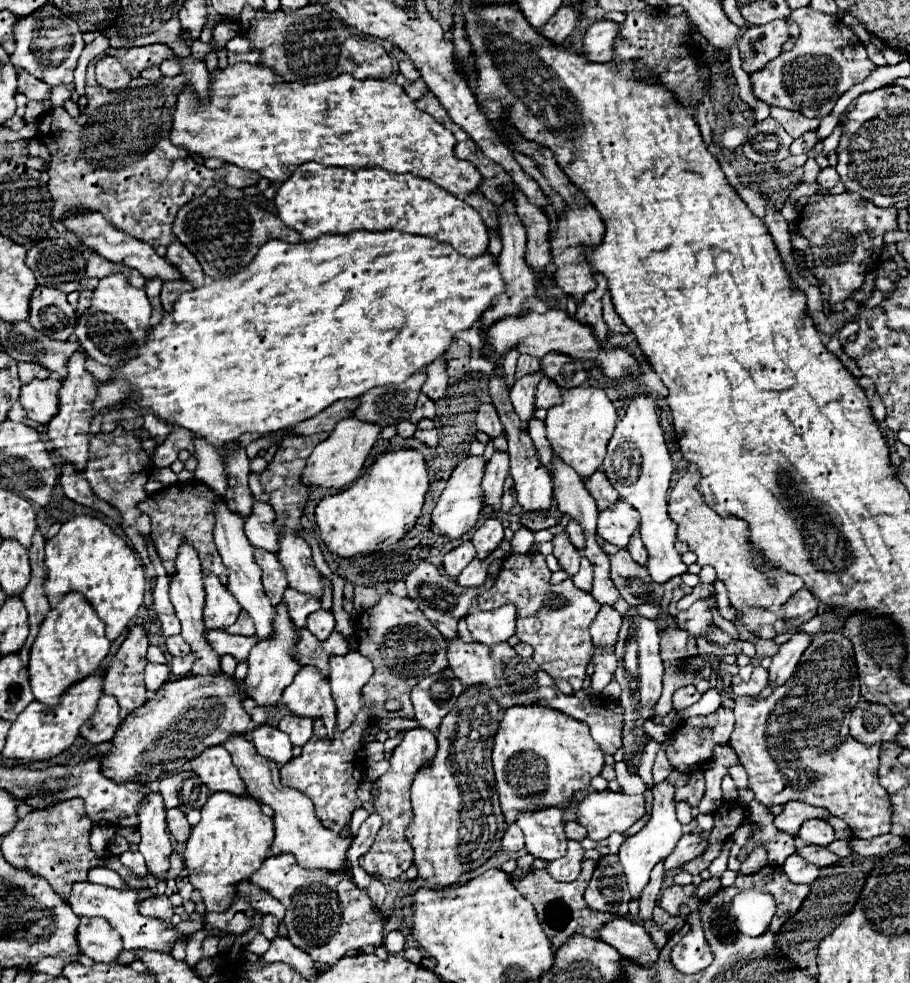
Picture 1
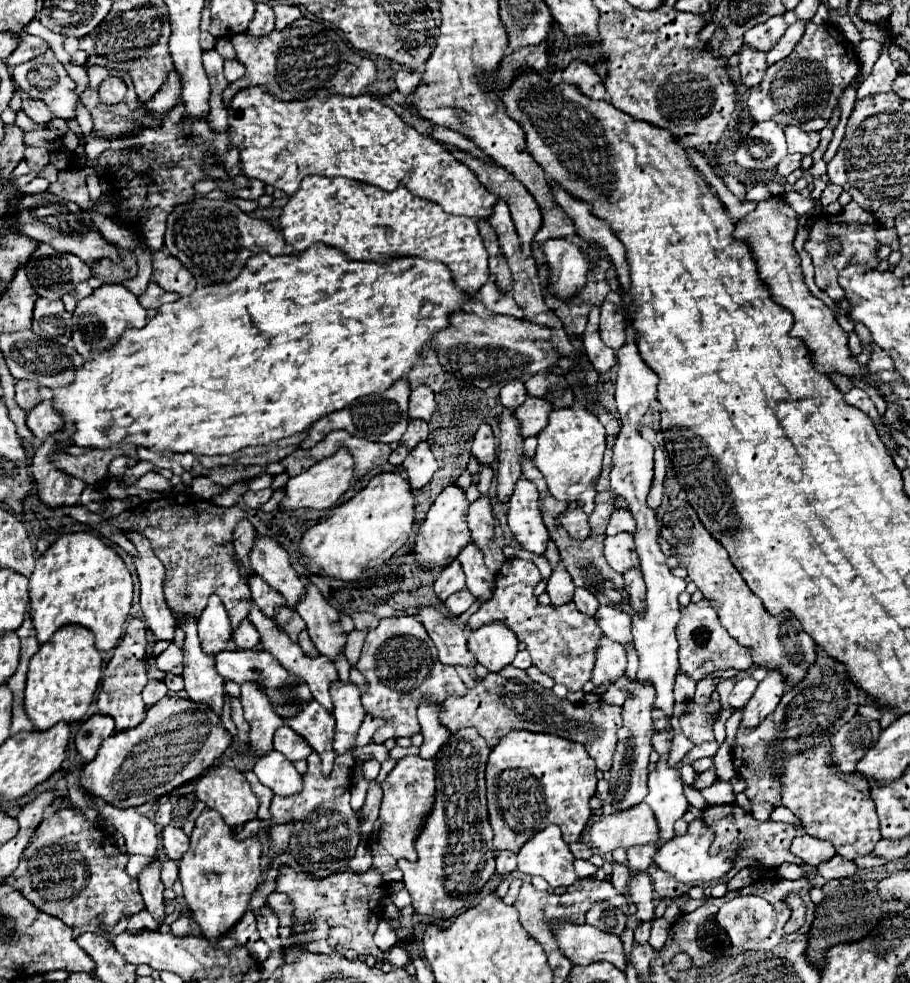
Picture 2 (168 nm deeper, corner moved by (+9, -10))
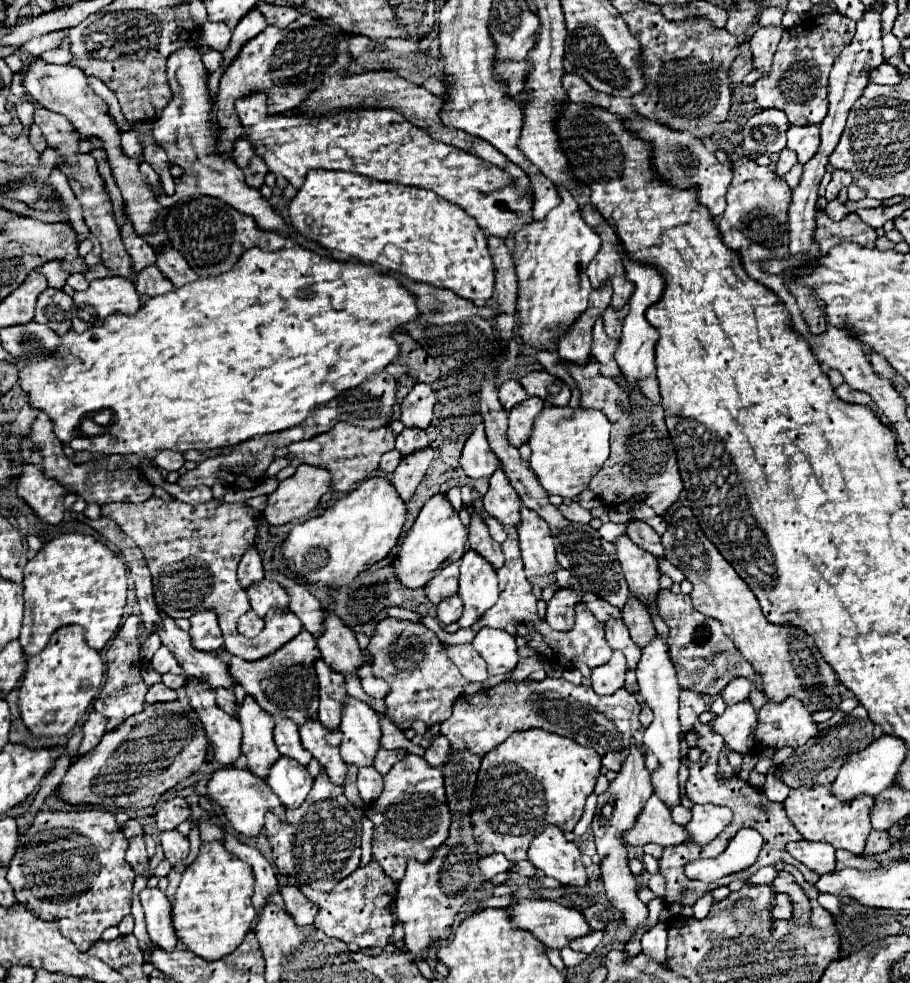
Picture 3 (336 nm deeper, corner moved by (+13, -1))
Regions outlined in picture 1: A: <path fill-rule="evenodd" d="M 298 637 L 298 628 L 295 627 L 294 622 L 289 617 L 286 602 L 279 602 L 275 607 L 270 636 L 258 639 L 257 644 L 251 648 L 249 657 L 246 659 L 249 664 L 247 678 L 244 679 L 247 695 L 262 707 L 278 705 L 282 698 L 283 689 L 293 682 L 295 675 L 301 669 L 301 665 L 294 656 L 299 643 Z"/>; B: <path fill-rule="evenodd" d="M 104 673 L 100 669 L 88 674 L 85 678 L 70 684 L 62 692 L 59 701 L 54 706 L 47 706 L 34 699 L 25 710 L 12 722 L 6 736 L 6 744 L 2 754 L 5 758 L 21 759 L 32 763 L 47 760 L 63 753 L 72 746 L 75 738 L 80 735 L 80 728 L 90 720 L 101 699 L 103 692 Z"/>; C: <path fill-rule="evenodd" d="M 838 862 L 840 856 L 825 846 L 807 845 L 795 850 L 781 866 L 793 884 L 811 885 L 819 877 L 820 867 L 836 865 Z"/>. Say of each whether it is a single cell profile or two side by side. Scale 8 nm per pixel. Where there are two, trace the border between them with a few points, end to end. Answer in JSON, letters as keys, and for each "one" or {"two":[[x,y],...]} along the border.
{"A":"one","B":"one","C":{"two":[[794,853],[807,862],[814,863],[819,867]]}}

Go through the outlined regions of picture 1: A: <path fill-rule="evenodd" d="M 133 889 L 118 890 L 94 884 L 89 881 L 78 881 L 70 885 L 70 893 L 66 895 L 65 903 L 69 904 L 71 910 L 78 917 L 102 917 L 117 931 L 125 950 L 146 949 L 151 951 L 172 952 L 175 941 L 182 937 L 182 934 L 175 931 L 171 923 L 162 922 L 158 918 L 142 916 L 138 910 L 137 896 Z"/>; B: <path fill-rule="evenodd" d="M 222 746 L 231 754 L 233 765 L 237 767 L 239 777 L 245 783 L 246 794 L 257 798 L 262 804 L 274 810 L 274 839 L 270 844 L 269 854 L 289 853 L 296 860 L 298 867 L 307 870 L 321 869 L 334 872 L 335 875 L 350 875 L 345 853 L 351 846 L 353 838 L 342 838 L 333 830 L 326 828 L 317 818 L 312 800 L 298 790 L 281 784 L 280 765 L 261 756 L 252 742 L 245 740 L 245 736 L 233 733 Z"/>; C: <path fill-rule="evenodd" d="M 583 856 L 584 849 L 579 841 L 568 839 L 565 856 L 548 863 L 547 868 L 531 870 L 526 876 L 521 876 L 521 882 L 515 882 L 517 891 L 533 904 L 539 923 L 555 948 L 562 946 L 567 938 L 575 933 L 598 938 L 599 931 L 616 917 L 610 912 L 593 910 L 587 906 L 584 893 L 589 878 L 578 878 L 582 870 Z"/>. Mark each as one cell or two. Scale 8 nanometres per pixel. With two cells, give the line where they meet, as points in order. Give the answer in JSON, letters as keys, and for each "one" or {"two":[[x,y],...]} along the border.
{"A":"one","B":"one","C":{"two":[[547,868],[558,880],[570,881],[573,878],[577,878]]}}

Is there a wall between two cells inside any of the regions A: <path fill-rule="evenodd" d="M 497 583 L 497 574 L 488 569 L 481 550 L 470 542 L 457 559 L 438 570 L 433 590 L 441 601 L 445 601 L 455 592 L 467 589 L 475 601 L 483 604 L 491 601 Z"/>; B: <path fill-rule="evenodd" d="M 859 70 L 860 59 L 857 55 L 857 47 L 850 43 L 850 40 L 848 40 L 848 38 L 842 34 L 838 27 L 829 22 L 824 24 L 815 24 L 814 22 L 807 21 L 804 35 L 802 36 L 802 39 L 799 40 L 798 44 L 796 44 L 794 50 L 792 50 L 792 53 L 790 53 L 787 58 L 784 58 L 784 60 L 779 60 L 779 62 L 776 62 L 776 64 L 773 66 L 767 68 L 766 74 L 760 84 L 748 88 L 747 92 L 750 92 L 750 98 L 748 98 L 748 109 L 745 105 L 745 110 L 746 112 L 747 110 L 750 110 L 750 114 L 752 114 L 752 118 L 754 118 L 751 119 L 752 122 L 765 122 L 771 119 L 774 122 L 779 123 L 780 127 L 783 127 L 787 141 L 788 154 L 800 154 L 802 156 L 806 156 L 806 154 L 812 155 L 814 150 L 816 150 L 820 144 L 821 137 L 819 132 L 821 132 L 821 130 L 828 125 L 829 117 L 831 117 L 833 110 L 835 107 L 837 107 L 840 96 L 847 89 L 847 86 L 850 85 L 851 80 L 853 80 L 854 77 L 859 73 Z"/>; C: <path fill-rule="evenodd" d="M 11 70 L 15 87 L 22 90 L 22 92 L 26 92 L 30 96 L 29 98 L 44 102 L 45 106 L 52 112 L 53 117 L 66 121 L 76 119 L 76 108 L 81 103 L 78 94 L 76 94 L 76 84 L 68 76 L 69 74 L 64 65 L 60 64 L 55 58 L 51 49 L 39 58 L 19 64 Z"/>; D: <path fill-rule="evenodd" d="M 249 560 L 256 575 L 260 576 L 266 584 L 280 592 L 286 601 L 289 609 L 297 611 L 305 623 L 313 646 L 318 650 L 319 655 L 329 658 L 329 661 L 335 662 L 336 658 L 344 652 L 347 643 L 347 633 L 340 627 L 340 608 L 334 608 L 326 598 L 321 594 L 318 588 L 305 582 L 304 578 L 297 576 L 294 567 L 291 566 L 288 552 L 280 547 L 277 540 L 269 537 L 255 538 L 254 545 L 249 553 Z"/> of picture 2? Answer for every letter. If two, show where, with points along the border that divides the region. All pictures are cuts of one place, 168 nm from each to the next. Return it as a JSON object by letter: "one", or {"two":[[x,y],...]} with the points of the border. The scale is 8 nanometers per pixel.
{"A":{"two":[[457,558],[463,571],[465,588]]},"B":{"two":[[783,127],[789,124],[809,132],[814,131],[818,133]]},"C":"one","D":{"two":[[306,582],[304,585],[305,593],[296,604],[296,610]]}}

